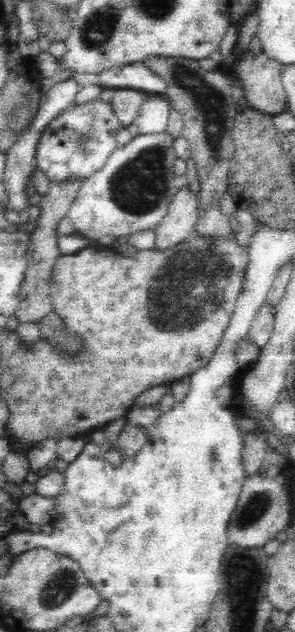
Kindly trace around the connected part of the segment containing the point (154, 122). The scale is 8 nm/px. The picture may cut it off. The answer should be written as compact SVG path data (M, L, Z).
M146 93L133 123L142 135L162 133L168 125L171 111L170 100L164 94Z

